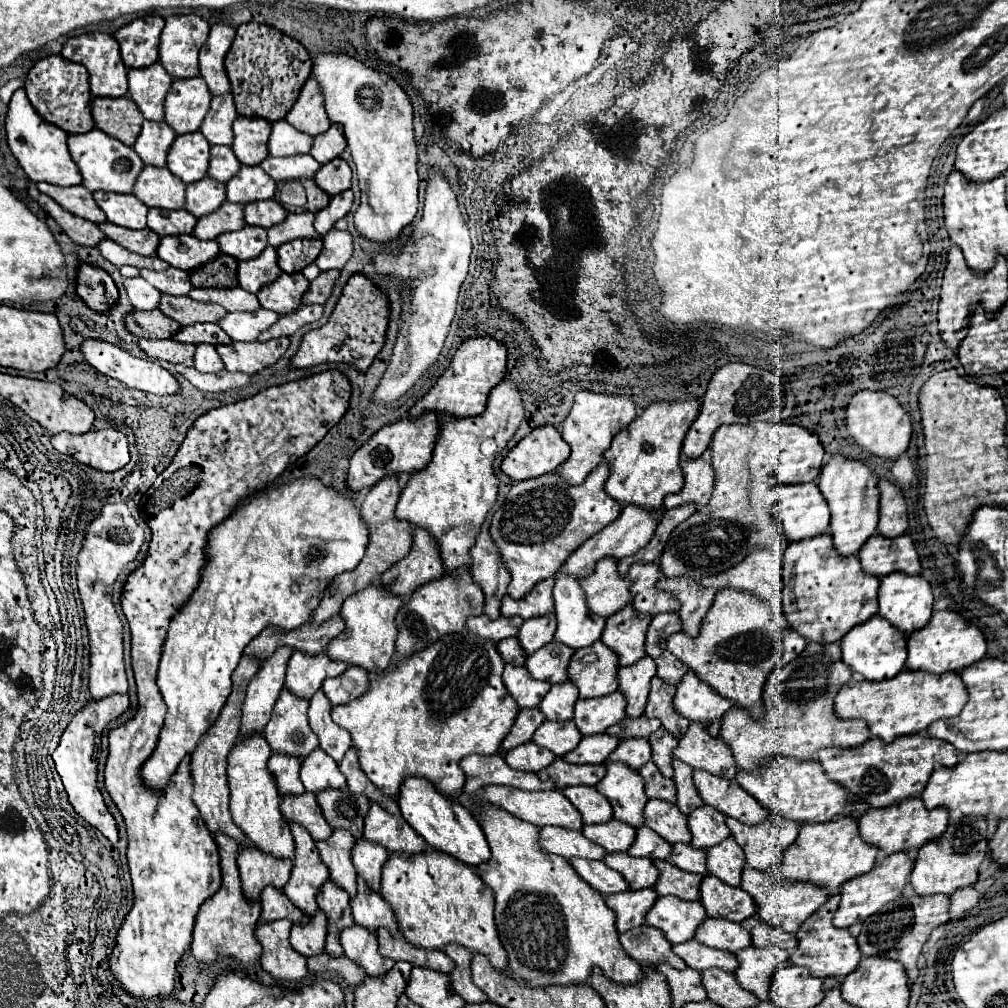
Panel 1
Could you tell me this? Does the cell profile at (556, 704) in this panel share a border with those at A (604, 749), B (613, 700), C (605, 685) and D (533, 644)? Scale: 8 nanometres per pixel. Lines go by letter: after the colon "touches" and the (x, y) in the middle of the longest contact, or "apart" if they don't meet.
A: apart
B: touches (574, 707)
C: touches (575, 685)
D: apart

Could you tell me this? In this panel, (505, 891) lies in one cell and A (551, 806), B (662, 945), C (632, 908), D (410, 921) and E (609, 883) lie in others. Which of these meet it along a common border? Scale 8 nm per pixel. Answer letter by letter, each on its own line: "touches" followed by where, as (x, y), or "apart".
A: touches (511, 813)
B: touches (627, 952)
C: touches (613, 913)
D: touches (493, 914)
E: touches (584, 879)

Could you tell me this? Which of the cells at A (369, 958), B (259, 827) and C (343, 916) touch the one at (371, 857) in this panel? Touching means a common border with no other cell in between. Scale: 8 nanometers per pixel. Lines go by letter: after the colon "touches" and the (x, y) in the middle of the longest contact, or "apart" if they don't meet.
A: apart
B: apart
C: apart

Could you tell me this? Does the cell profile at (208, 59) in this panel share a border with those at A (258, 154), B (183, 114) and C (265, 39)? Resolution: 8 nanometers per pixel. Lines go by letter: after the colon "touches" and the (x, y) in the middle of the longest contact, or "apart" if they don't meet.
A: apart
B: touches (206, 84)
C: touches (224, 62)

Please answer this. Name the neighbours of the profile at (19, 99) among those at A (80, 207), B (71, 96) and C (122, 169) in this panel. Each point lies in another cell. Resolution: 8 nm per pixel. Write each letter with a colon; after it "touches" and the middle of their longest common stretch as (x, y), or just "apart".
A: touches (58, 185)
B: touches (41, 115)
C: touches (73, 160)

